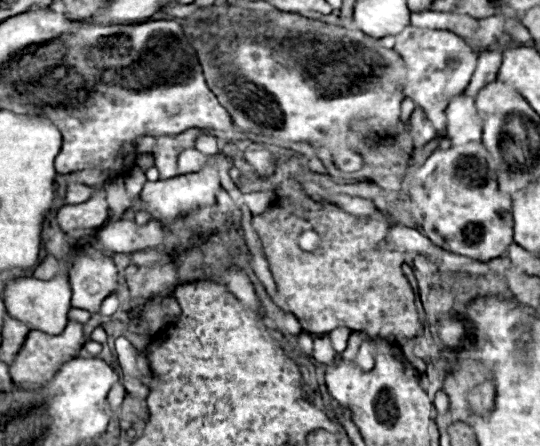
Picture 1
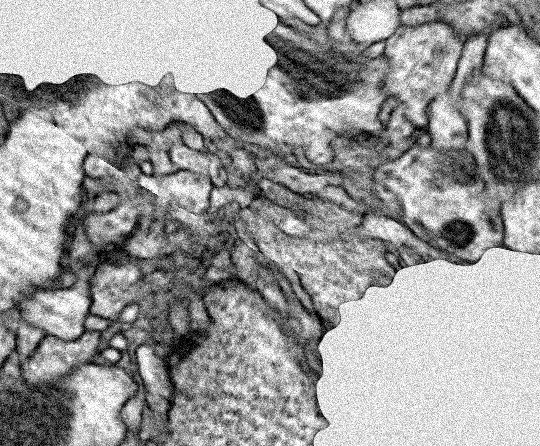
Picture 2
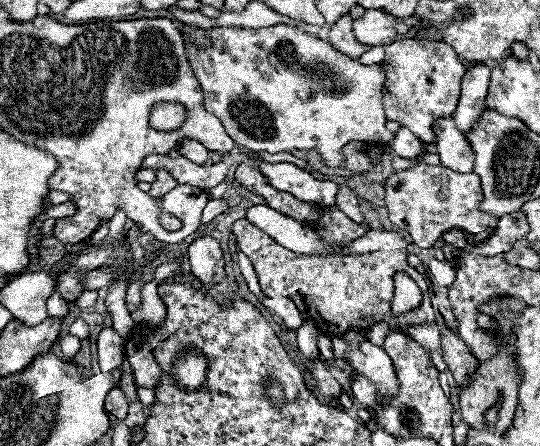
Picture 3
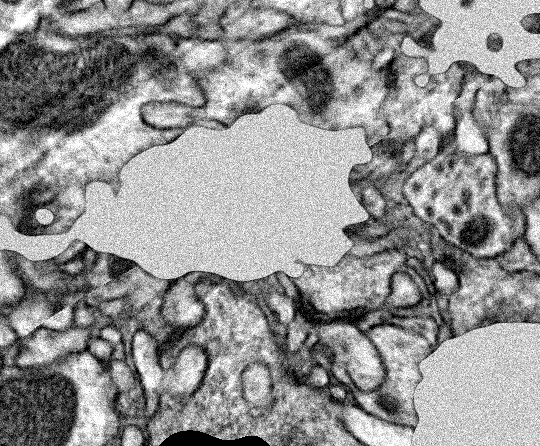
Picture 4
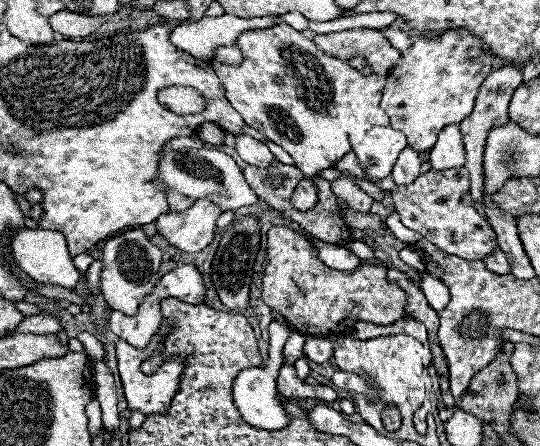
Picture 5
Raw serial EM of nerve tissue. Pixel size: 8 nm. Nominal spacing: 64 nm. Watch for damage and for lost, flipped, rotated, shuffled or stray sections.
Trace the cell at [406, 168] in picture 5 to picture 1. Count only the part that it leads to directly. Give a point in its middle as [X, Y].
[419, 118]

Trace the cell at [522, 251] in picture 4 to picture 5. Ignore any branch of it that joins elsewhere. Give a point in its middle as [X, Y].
[498, 263]

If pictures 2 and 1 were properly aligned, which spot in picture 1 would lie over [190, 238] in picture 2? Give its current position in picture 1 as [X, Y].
[161, 232]

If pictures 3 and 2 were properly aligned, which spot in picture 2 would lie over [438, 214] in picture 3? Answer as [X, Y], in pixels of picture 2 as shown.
[434, 205]

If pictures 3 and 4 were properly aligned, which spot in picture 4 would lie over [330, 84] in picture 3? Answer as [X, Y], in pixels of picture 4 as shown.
[342, 87]

